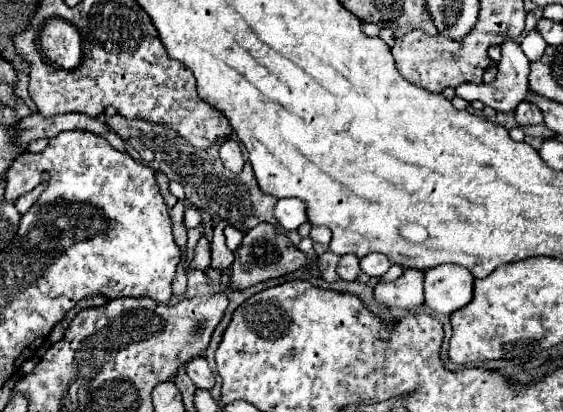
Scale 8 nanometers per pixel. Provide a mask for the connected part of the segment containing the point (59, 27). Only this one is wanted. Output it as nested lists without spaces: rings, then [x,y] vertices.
[[[49,20],[39,36],[43,54],[57,66],[71,70],[81,62],[81,42],[79,32],[65,20]]]

